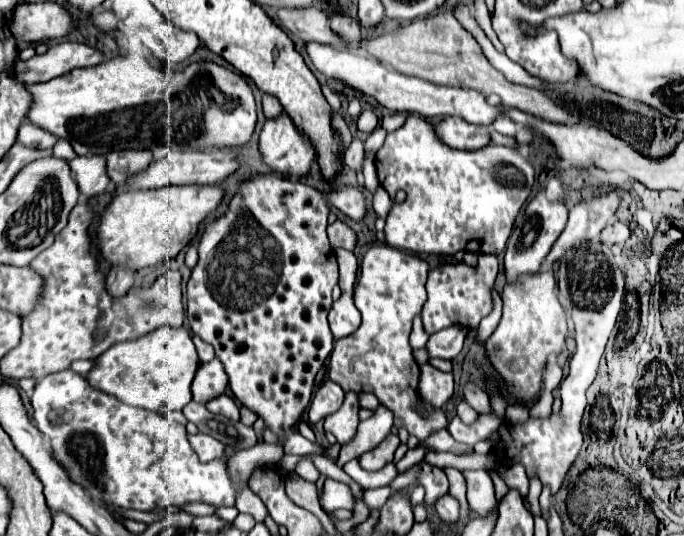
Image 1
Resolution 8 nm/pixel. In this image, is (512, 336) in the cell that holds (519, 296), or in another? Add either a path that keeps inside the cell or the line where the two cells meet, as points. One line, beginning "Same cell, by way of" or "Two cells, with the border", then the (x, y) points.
Same cell, by way of (519, 316)

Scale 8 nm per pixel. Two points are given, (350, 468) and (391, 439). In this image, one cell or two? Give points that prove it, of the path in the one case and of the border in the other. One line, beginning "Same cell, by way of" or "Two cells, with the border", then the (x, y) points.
Two cells, with the border (359, 457), (360, 466), (362, 466), (364, 470), (369, 471), (381, 470), (382, 468), (384, 468), (384, 466), (387, 466), (388, 464), (393, 462)

